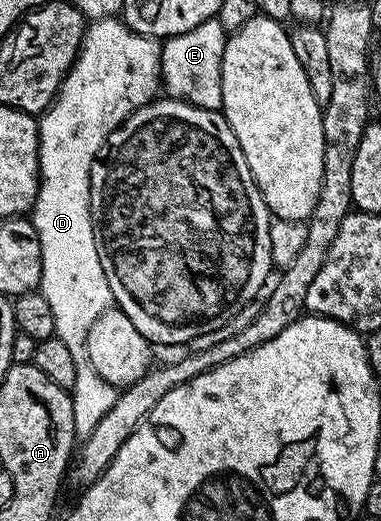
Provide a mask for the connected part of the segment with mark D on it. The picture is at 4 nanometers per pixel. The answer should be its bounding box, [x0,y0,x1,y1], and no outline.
[32,18,162,435]

